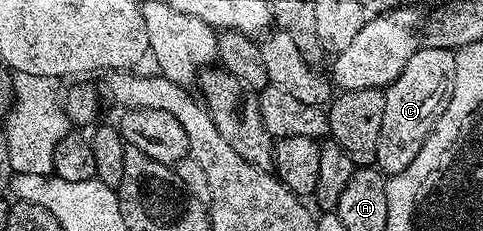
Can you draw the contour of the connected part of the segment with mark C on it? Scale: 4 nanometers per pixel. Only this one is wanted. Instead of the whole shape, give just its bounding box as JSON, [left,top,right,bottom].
[376,46,456,177]

